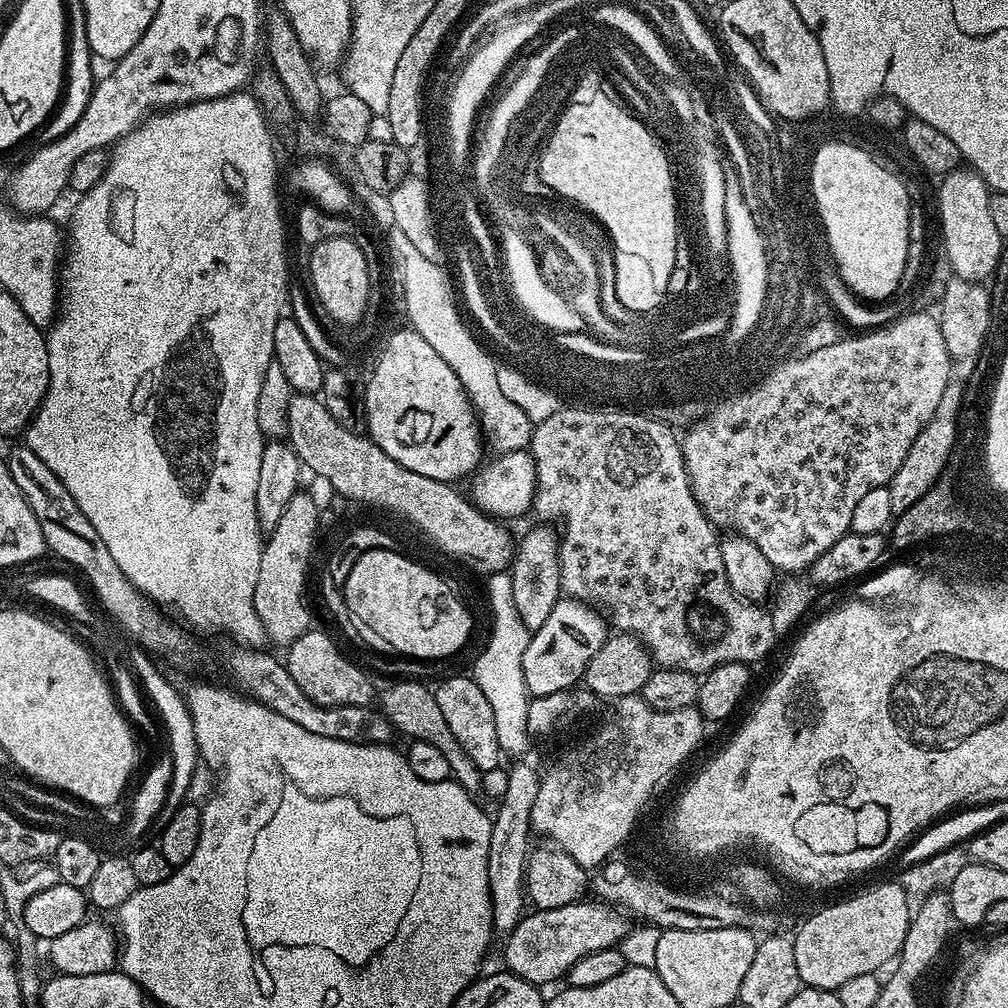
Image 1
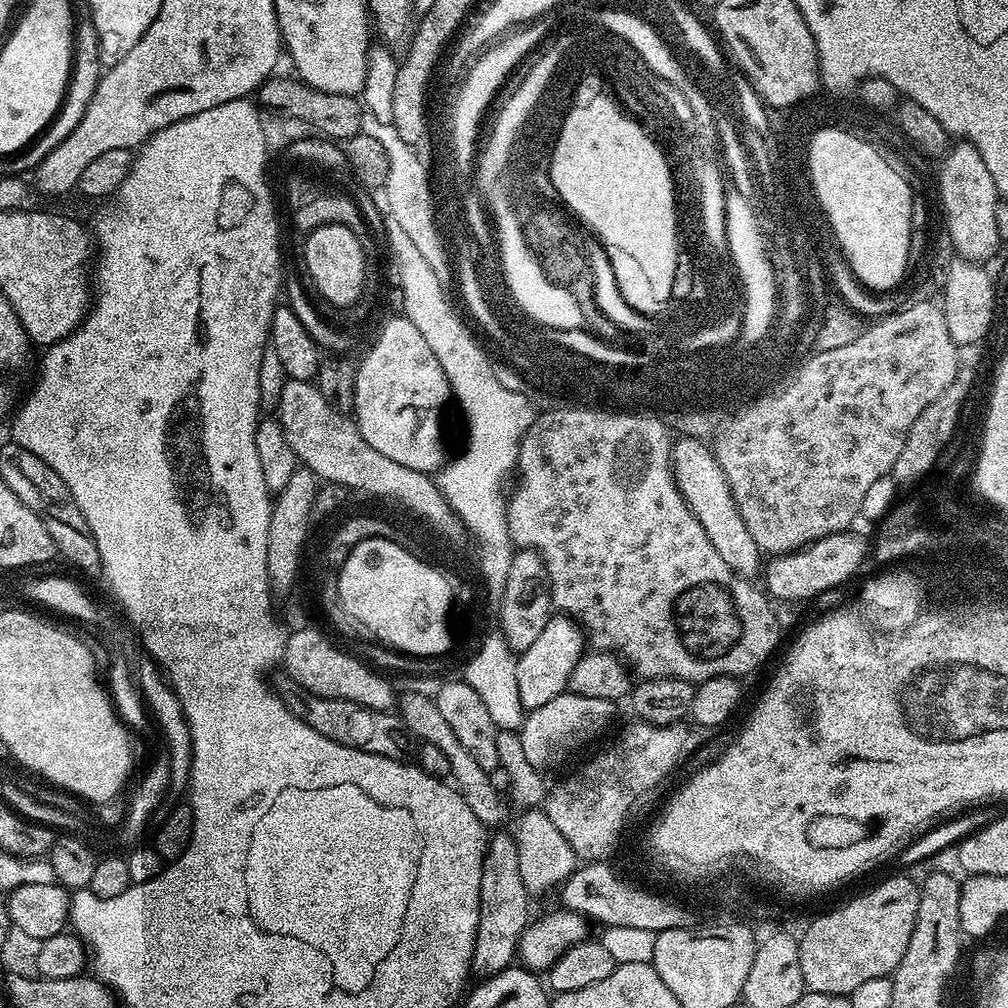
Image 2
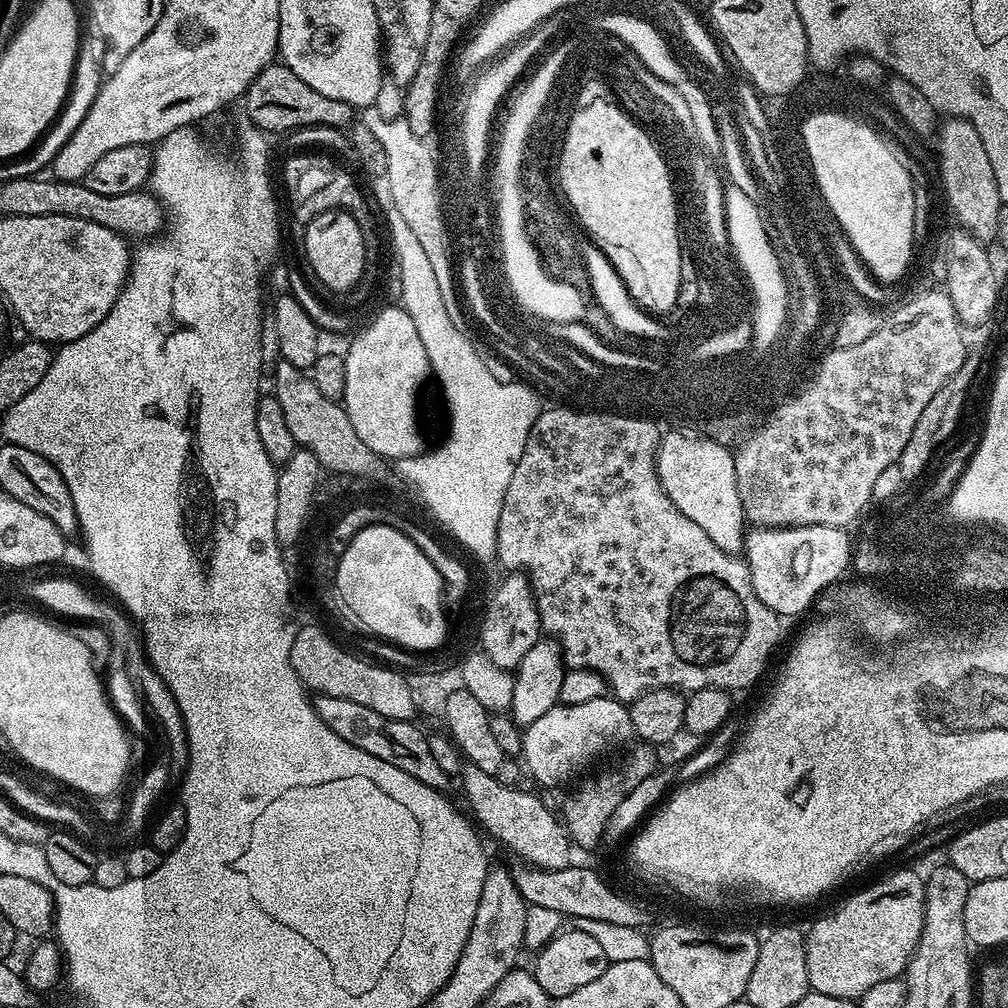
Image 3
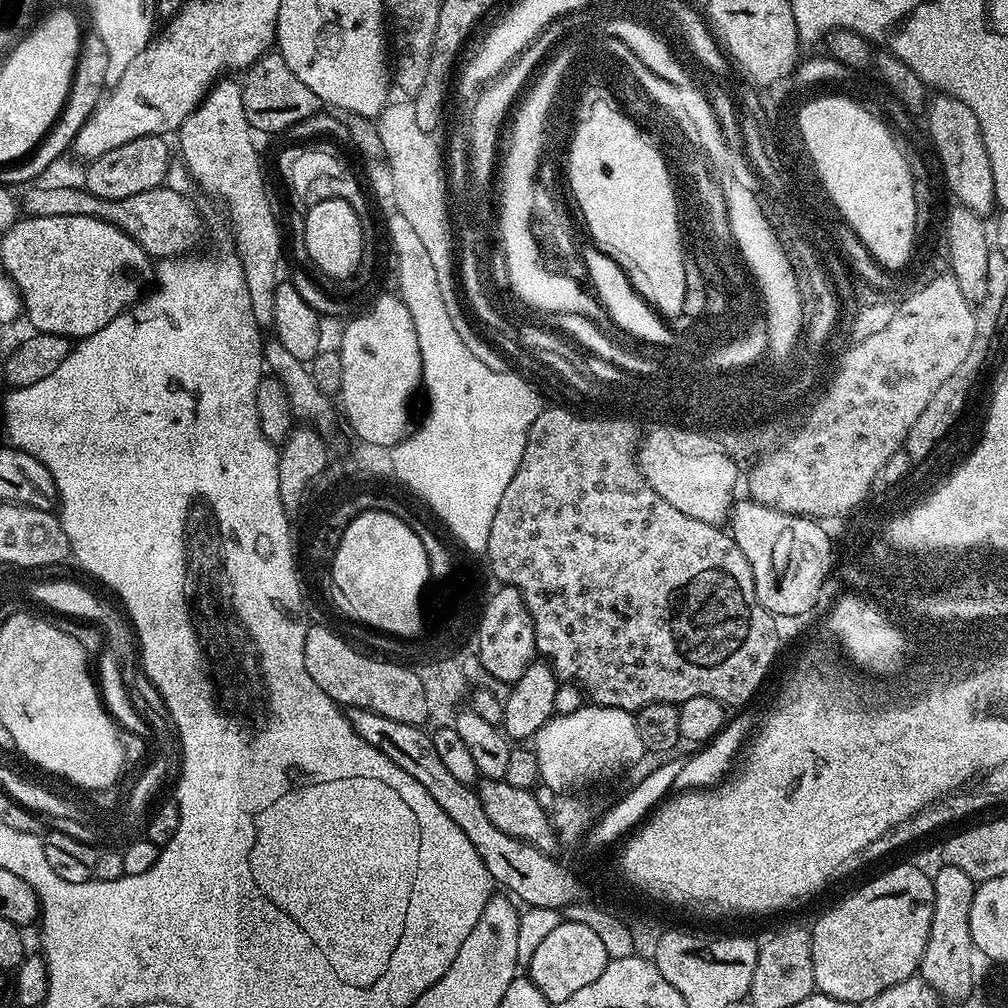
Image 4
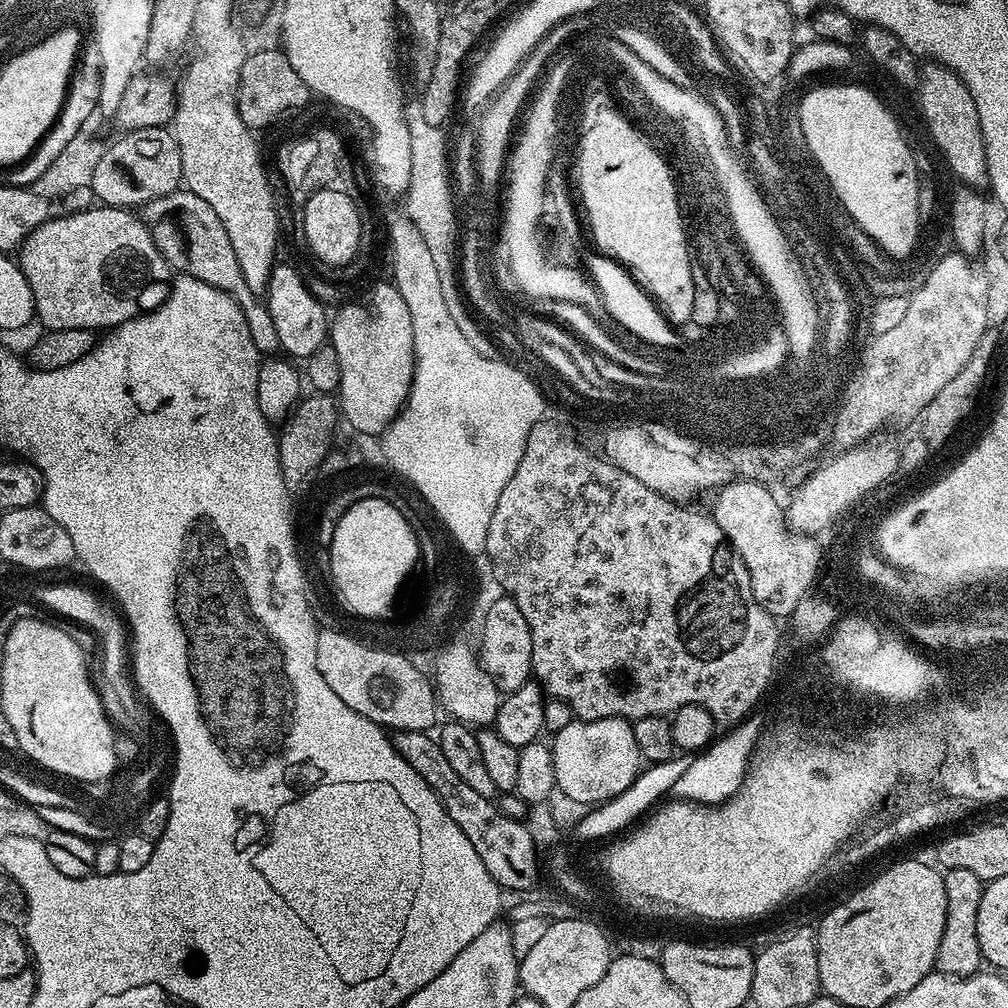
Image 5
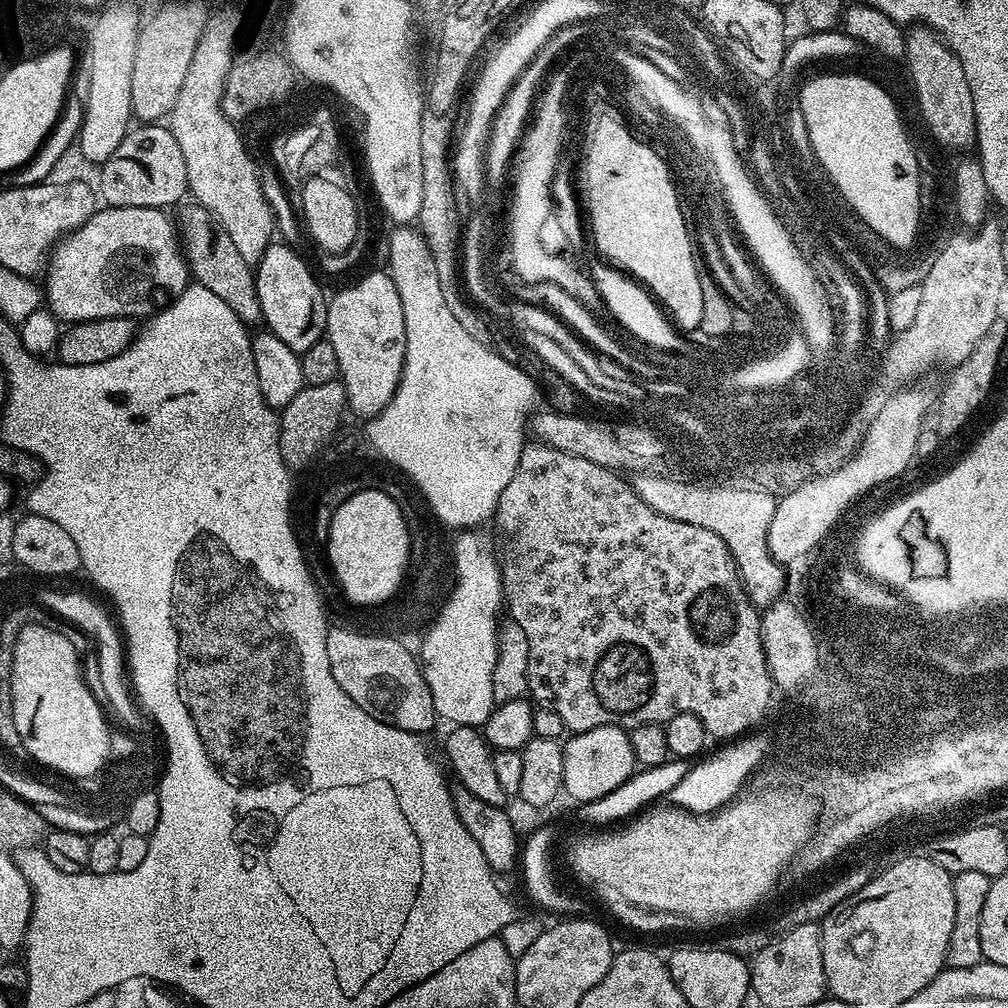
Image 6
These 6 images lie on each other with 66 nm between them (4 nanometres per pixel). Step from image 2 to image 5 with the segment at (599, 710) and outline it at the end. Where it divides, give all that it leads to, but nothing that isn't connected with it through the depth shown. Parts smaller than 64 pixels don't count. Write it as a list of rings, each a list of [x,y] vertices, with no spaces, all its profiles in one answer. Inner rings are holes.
[[[620,716],[597,720],[573,719],[572,723],[562,726],[562,730],[554,733],[551,739],[550,747],[554,758],[554,778],[557,789],[560,789],[567,797],[574,798],[575,801],[597,806],[604,801],[612,800],[626,791],[642,771],[640,751],[638,742],[634,742],[632,724]]]

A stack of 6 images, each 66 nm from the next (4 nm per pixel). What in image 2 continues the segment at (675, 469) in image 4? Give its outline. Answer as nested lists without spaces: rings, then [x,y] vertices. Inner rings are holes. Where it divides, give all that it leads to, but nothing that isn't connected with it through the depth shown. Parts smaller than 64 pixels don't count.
[[[700,442],[680,444],[676,450],[676,471],[673,472],[676,475],[676,485],[682,498],[690,506],[694,518],[702,522],[706,538],[710,538],[714,550],[722,554],[722,562],[726,562],[726,566],[730,566],[730,570],[734,570],[740,576],[759,577],[762,572],[760,547],[754,542],[750,530],[746,530],[746,522],[734,502],[723,470],[712,458],[713,455],[706,452]]]

